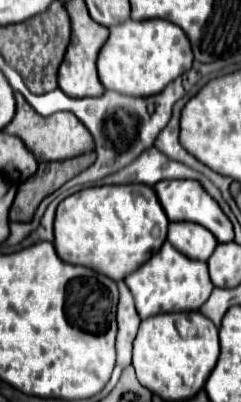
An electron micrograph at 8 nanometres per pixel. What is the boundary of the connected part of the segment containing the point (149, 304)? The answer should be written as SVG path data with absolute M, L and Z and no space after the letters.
M168 241L162 245L154 257L150 257L140 269L126 277L126 285L134 295L136 311L140 319L158 313L172 313L172 311L196 311L206 303L214 285L208 277L208 265L204 261L190 259L174 249Z

